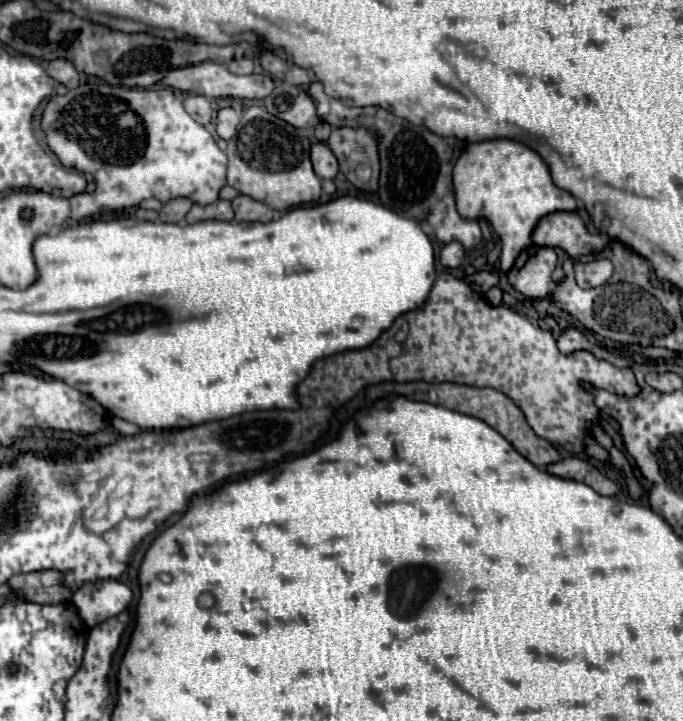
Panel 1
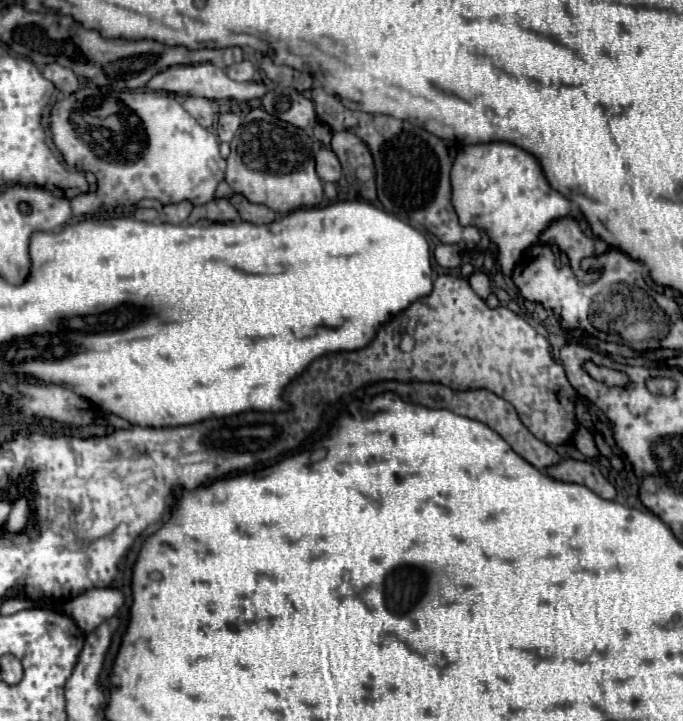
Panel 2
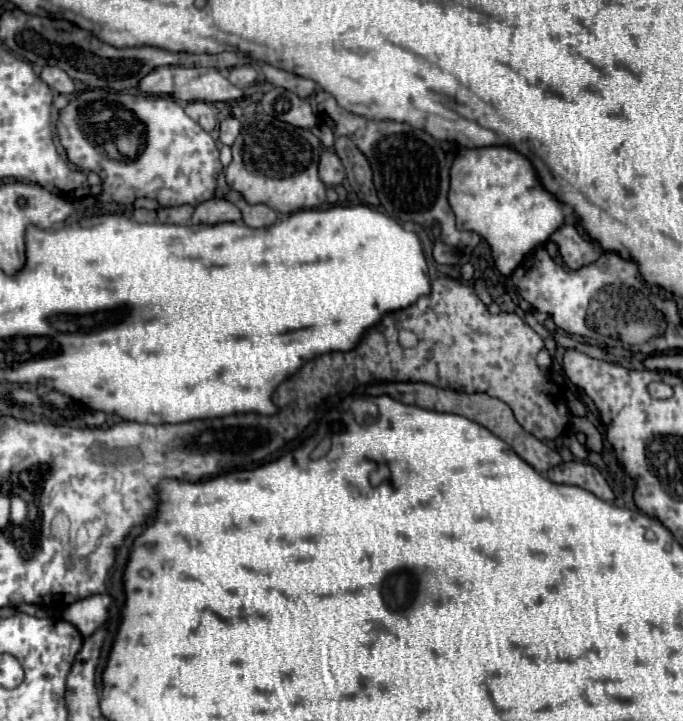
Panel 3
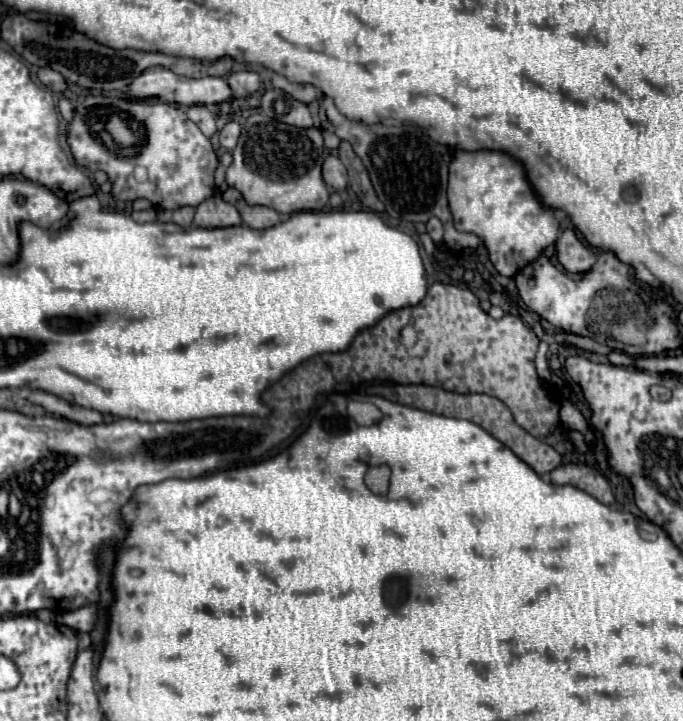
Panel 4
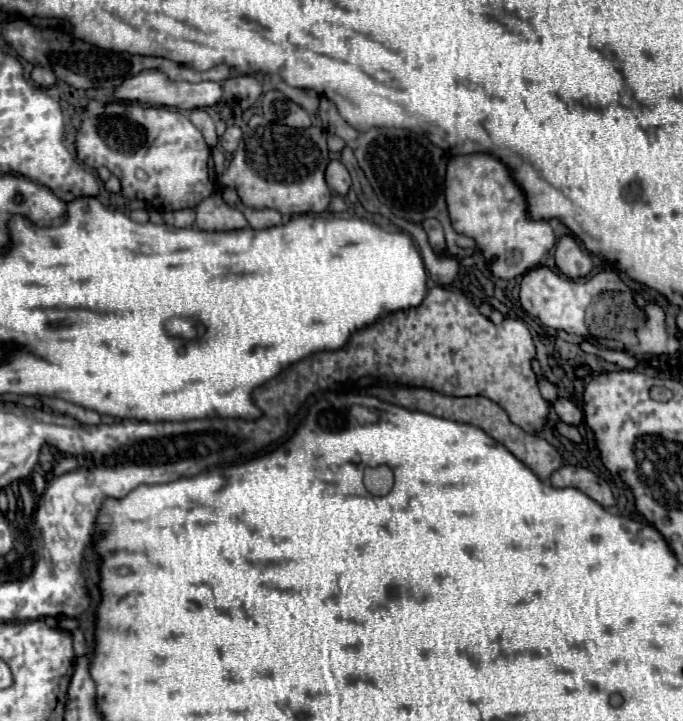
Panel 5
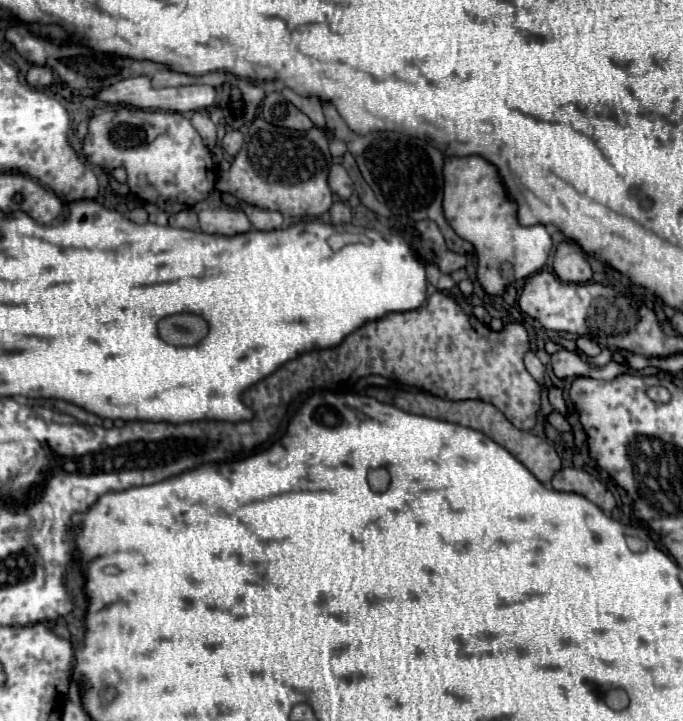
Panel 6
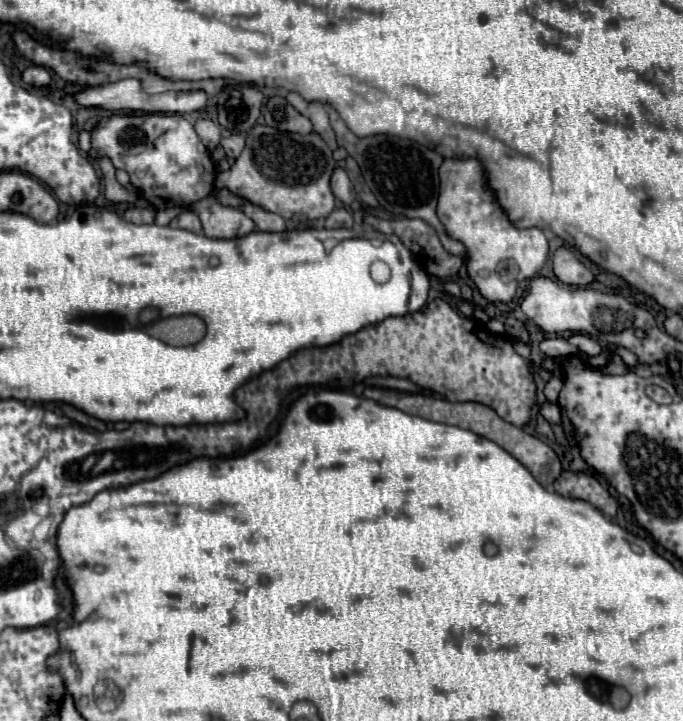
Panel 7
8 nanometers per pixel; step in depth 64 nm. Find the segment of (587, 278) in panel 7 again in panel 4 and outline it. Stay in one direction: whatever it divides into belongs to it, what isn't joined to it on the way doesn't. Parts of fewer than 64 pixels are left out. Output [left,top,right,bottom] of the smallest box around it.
[556,230,596,274]

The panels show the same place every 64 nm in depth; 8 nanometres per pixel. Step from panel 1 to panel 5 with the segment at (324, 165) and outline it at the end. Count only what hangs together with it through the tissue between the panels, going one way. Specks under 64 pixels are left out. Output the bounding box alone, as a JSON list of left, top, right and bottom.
[326,160,352,196]

